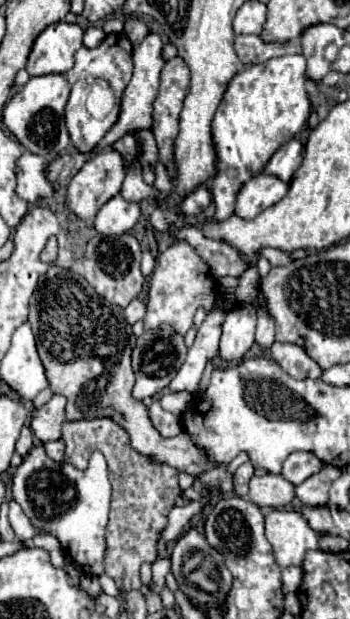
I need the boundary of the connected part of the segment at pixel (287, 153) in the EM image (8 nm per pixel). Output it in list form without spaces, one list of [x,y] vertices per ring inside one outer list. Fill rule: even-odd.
[[[290,139],[286,141],[286,145],[282,145],[282,149],[278,149],[272,159],[268,161],[268,165],[262,169],[264,173],[272,173],[278,175],[284,181],[290,181],[294,171],[300,167],[302,163],[302,153],[304,153],[304,145],[298,139]]]

